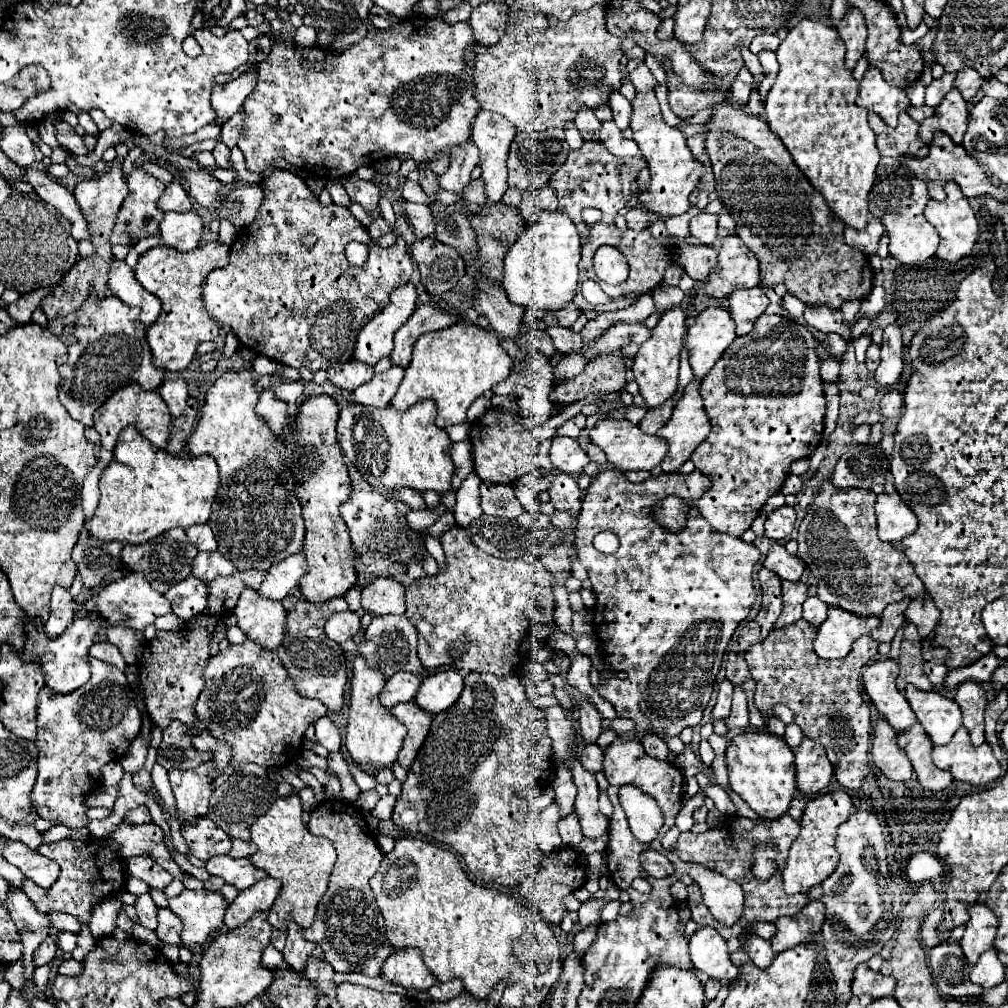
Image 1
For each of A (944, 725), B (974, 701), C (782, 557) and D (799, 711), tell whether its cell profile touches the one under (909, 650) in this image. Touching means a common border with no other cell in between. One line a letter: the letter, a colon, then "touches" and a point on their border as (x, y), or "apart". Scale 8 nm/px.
A: touches (916, 688)
B: apart
C: apart
D: apart

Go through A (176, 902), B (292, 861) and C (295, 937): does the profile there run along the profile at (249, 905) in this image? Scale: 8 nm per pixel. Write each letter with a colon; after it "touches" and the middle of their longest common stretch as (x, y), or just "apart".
A: touches (223, 916)
B: touches (278, 892)
C: apart

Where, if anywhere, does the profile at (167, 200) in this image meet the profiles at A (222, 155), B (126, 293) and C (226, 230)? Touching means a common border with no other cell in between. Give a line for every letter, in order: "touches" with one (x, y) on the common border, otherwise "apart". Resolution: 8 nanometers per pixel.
A: apart
B: apart
C: apart

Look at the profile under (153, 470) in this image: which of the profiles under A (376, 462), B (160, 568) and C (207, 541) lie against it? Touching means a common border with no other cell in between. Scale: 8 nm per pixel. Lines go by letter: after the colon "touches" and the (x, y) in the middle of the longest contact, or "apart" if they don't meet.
A: apart
B: touches (155, 537)
C: touches (196, 524)

